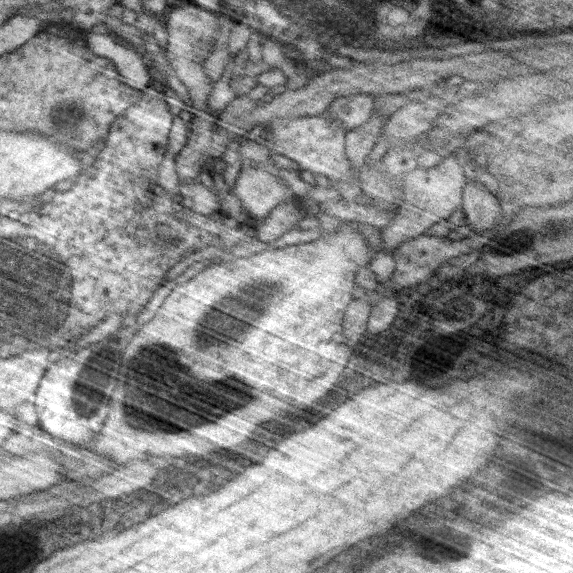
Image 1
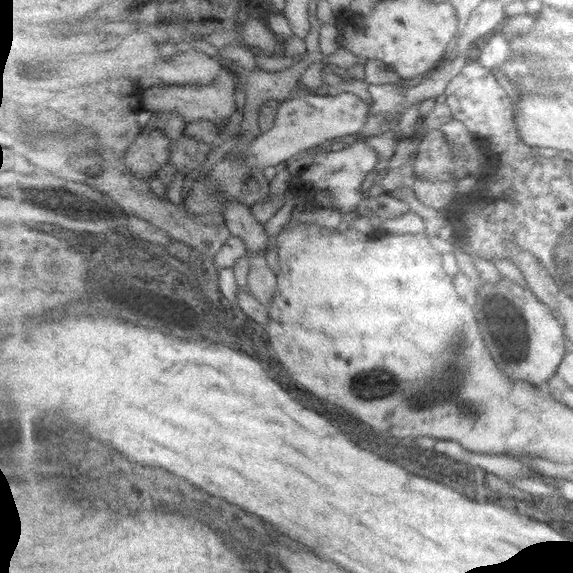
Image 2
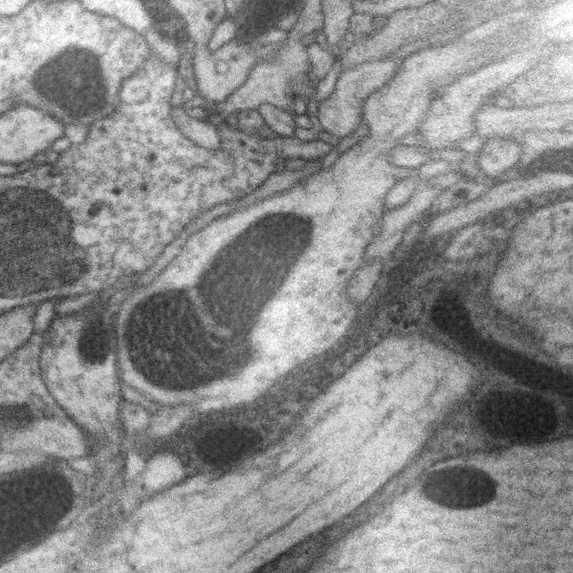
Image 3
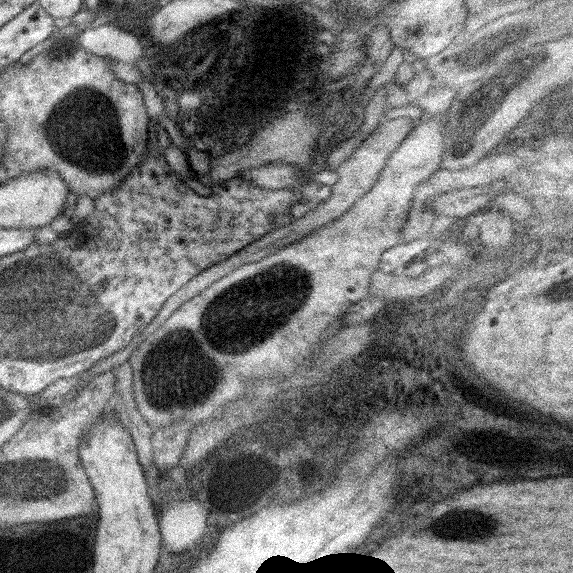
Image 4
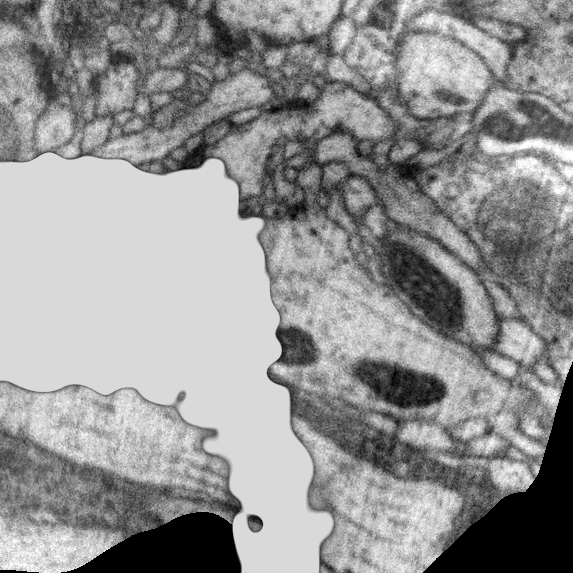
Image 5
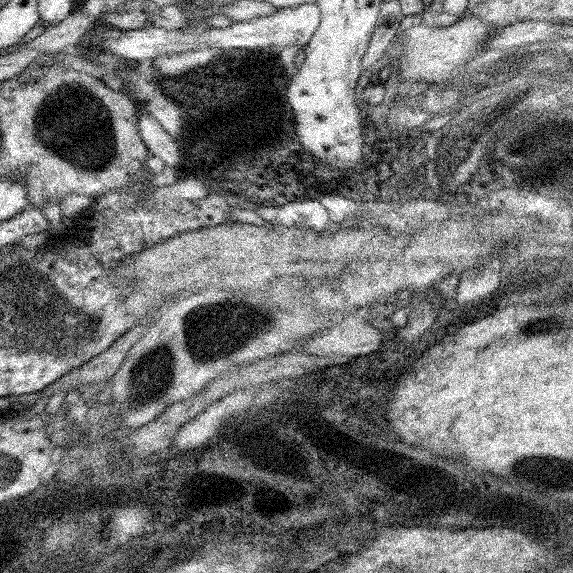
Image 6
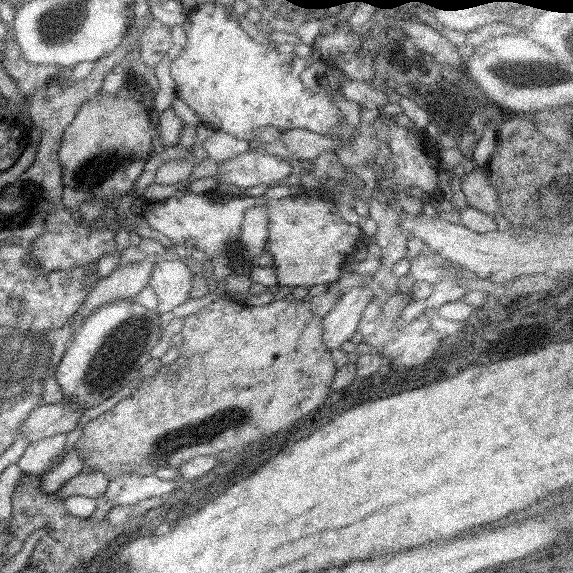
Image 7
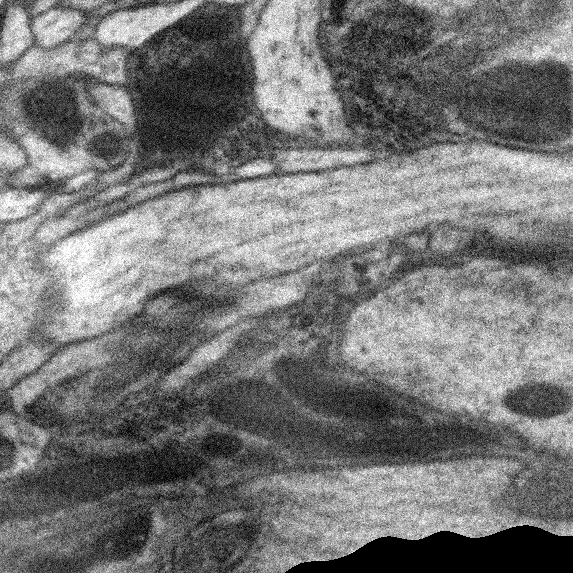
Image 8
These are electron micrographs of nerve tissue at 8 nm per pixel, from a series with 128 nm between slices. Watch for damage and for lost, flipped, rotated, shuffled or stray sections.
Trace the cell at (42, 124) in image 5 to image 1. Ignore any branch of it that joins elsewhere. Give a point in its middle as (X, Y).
(481, 210)

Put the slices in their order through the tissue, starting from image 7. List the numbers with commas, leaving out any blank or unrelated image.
7, 5, 2, 1, 3, 4, 6, 8

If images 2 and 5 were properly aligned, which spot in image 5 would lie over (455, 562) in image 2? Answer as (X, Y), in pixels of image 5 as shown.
(404, 548)

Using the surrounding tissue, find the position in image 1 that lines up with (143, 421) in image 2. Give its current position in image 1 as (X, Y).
(472, 452)

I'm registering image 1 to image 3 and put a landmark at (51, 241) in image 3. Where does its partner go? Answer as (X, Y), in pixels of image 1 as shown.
(49, 295)

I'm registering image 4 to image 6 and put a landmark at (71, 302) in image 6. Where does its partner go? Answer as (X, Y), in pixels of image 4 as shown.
(84, 300)

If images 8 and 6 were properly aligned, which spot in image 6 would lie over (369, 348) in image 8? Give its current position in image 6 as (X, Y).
(387, 417)

